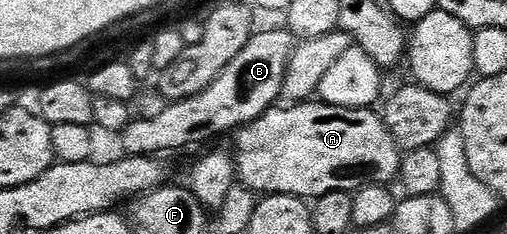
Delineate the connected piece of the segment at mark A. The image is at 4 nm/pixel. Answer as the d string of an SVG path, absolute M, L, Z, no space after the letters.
M306 100L296 104L278 104L259 116L249 126L236 131L237 176L239 182L258 195L290 194L296 198L316 200L327 192L358 190L373 182L389 184L400 175L403 151L385 126L380 113L368 110L344 110L328 106L320 100Z

